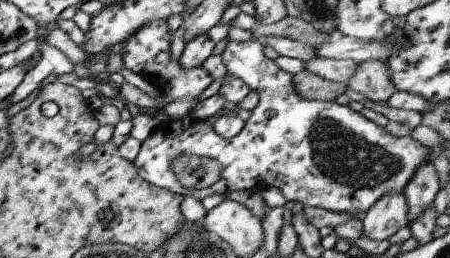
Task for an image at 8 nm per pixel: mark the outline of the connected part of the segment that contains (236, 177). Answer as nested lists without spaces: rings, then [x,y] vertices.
[[[226,38],[227,44],[221,54],[222,62],[225,65],[226,72],[235,76],[238,76],[249,88],[250,90],[255,90],[258,96],[258,102],[253,109],[250,110],[249,117],[244,121],[243,128],[235,136],[230,139],[223,139],[218,134],[215,134],[214,130],[211,130],[211,118],[206,119],[191,119],[184,123],[168,124],[167,122],[158,122],[152,133],[145,138],[145,140],[140,144],[137,156],[132,163],[135,165],[136,171],[139,176],[149,184],[156,186],[160,189],[168,190],[169,192],[181,191],[179,184],[175,179],[175,176],[169,170],[169,162],[171,158],[175,158],[180,153],[183,154],[196,154],[197,156],[208,156],[209,158],[215,159],[220,164],[220,177],[217,182],[210,185],[209,187],[202,189],[192,189],[185,191],[187,195],[193,197],[195,200],[200,201],[201,198],[205,196],[211,196],[211,194],[221,194],[225,196],[228,192],[242,191],[242,190],[252,190],[255,192],[261,192],[265,188],[275,187],[283,192],[284,199],[286,202],[298,202],[299,207],[314,208],[319,207],[320,209],[339,211],[344,213],[349,213],[353,215],[354,218],[361,218],[366,210],[380,197],[388,192],[402,192],[404,189],[404,184],[407,184],[408,178],[411,176],[412,172],[419,166],[425,163],[431,162],[429,160],[431,150],[424,147],[418,141],[410,138],[410,135],[404,137],[394,137],[391,136],[382,126],[377,126],[373,121],[365,118],[365,116],[360,113],[351,110],[348,105],[339,105],[334,101],[312,101],[301,98],[294,89],[293,75],[290,75],[280,68],[269,58],[266,58],[261,52],[263,46],[260,40],[251,39],[243,43],[237,43],[230,41]]]

